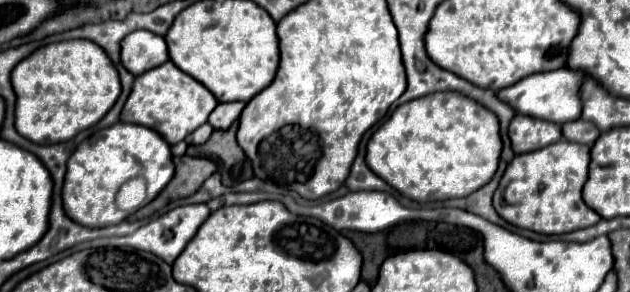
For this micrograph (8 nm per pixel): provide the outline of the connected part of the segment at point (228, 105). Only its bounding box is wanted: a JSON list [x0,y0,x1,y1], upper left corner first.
[209,102,245,130]

